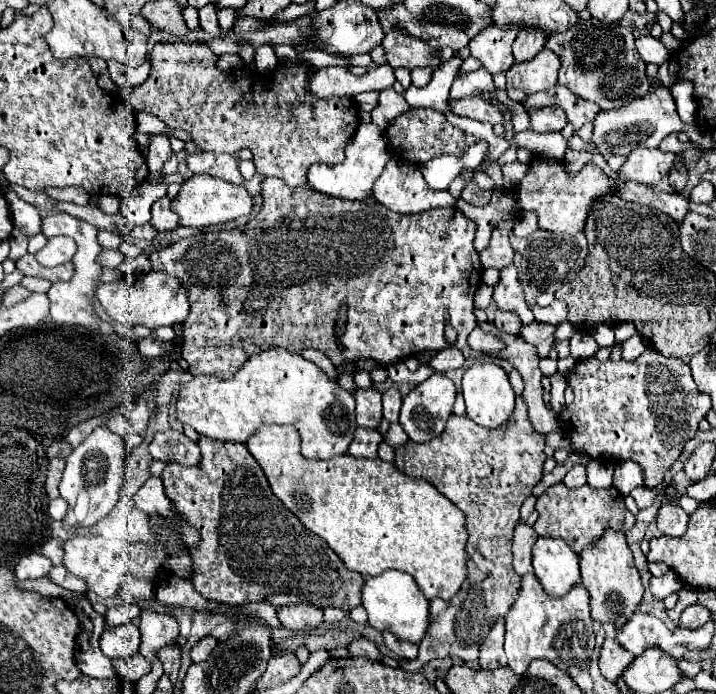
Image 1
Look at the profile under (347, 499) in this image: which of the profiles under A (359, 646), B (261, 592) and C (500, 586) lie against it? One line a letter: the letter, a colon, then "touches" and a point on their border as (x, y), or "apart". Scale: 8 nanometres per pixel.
A: apart
B: touches (297, 516)
C: touches (464, 524)

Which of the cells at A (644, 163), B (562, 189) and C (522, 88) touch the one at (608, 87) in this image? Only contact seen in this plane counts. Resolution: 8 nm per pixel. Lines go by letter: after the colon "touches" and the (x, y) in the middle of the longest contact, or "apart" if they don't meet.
A: apart
B: apart
C: touches (559, 61)

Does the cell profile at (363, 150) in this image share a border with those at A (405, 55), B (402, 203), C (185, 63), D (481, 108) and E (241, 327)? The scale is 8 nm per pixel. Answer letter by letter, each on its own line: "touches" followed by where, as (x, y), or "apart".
A: apart
B: touches (378, 177)
C: touches (334, 163)
D: apart
E: touches (334, 196)

